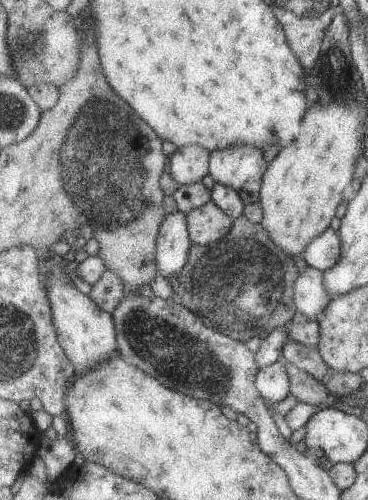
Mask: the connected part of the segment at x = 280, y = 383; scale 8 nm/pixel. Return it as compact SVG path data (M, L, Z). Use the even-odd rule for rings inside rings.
M280 360L258 368L254 385L267 404L278 403L290 393L288 376Z

